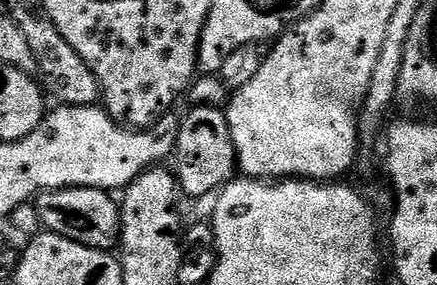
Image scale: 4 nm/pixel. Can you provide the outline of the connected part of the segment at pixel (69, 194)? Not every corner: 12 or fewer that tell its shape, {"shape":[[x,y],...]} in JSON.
{"shape":[[49,189],[33,204],[46,232],[111,251],[121,205],[108,190]]}

